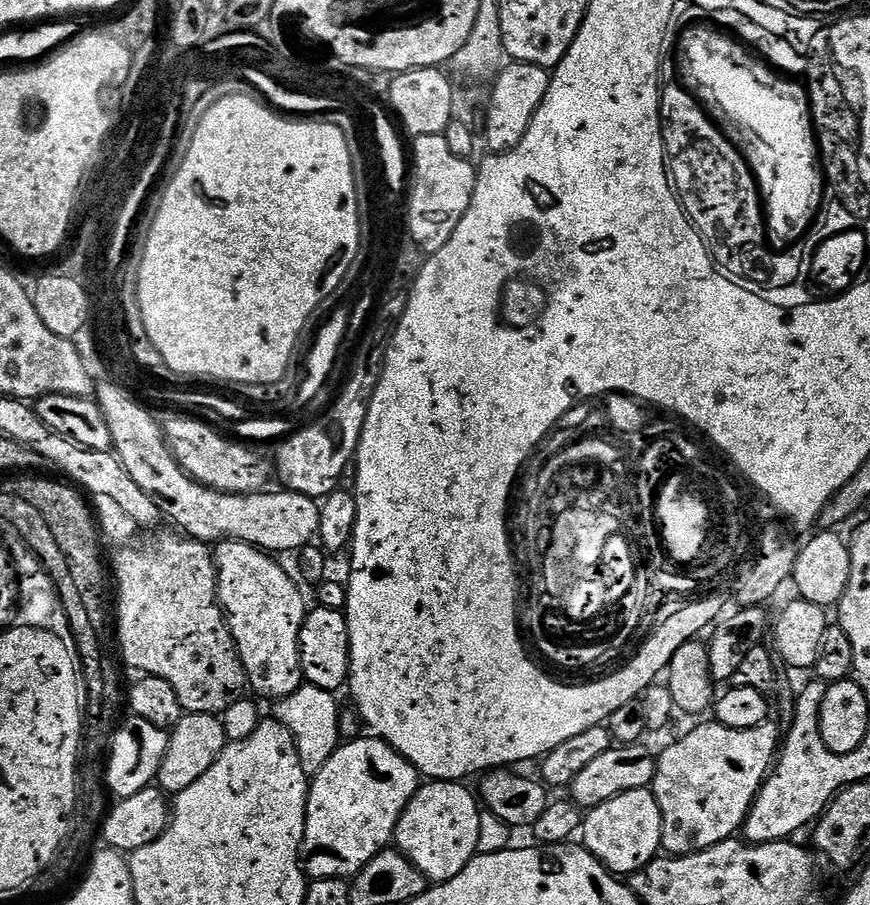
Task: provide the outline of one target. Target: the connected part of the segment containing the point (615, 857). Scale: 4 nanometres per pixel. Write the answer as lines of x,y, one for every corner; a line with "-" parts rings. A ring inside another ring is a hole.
648,788
618,794
591,809
582,820
583,847
587,848
609,872
635,874
657,859
662,848
662,814

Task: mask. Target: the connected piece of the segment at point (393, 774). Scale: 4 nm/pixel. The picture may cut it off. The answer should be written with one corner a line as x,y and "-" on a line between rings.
367,738
368,740
352,740
341,743
335,754
326,762
326,766
322,766
322,770
315,773
311,777
310,787
308,790
308,817
306,818
306,826
304,827
304,847
303,855
306,859
303,861
302,867
312,880
321,880
322,878
351,878
364,869
364,867
375,858
378,853
385,851
393,843
396,835
396,827
400,821
400,816
406,810
406,806
414,798
414,794
422,787
422,777
416,768
405,758
400,752
395,752
388,743
379,738

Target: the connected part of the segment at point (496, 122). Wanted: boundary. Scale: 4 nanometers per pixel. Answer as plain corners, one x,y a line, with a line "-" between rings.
512,62
501,67
500,74
497,76
495,84
492,85
486,101
488,121
484,124
484,140
488,143
487,151
489,153
506,153
511,148
516,148
518,142
522,142
522,138
546,94
549,79
549,69
539,68
533,64

